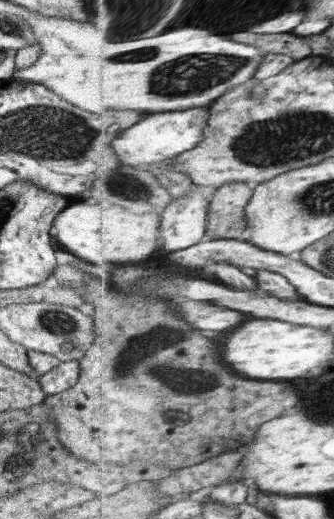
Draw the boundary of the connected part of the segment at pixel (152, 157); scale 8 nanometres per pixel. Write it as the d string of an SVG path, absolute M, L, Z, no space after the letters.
M199 107L197 111L155 113L137 123L137 126L127 128L113 141L113 148L121 158L122 169L125 166L139 167L165 159L174 159L186 151L195 149L204 139L204 130L208 127L209 117L209 109Z

